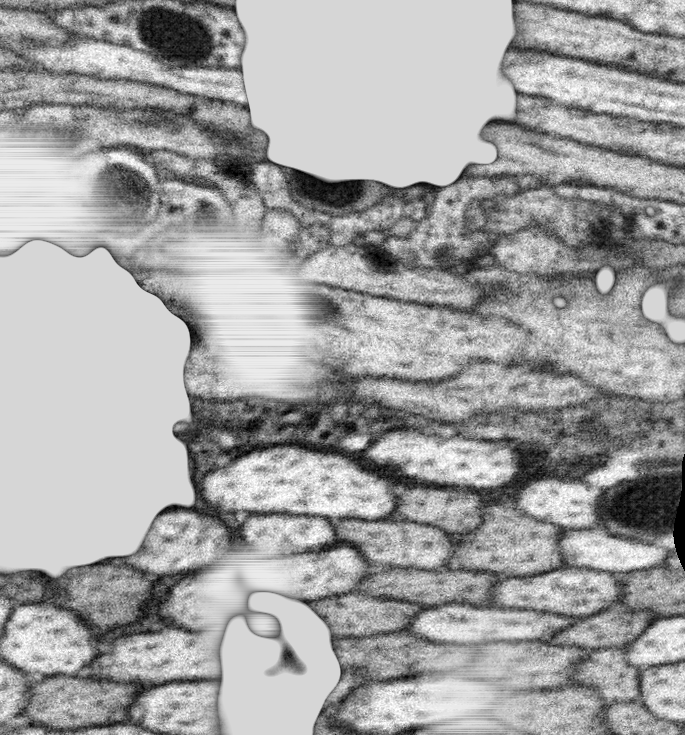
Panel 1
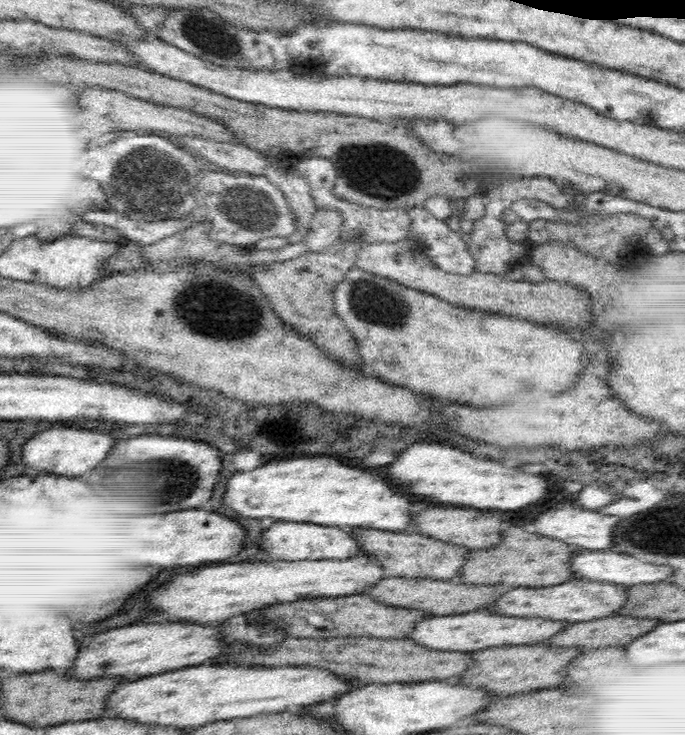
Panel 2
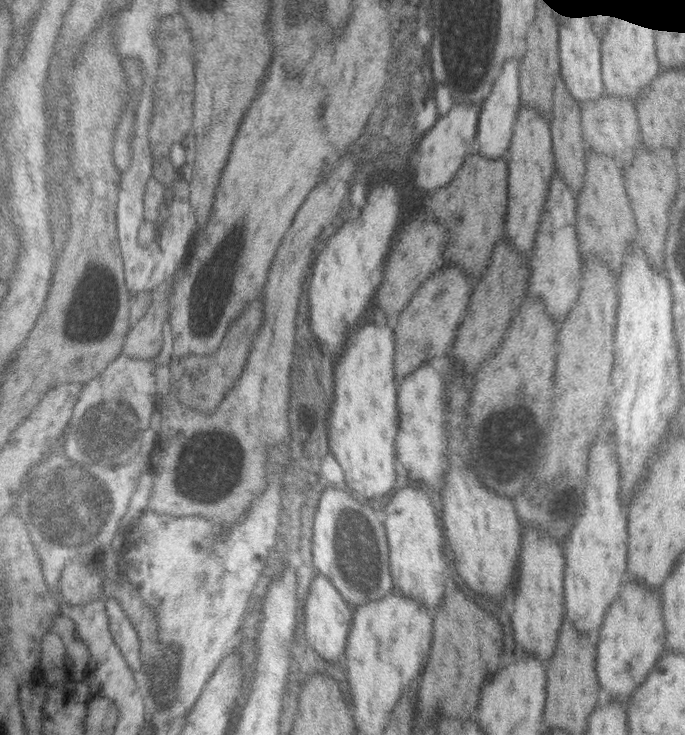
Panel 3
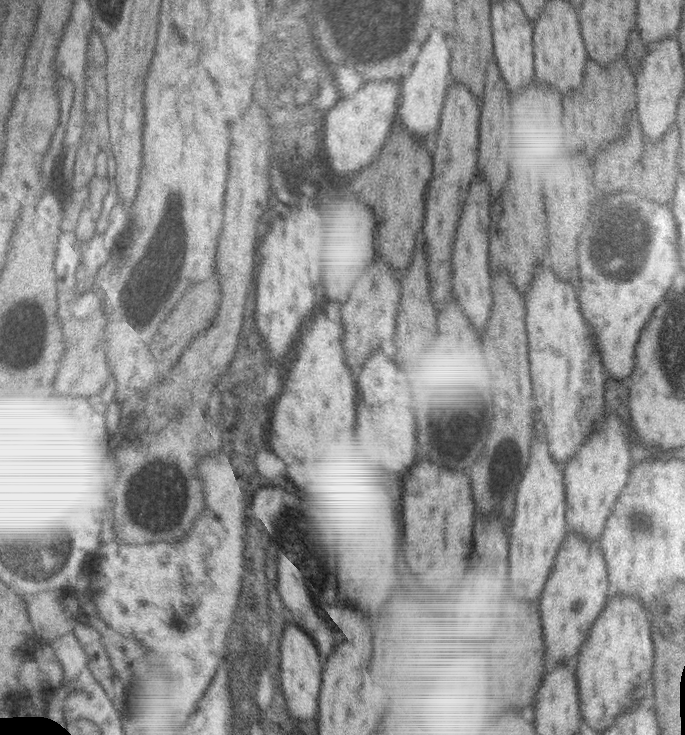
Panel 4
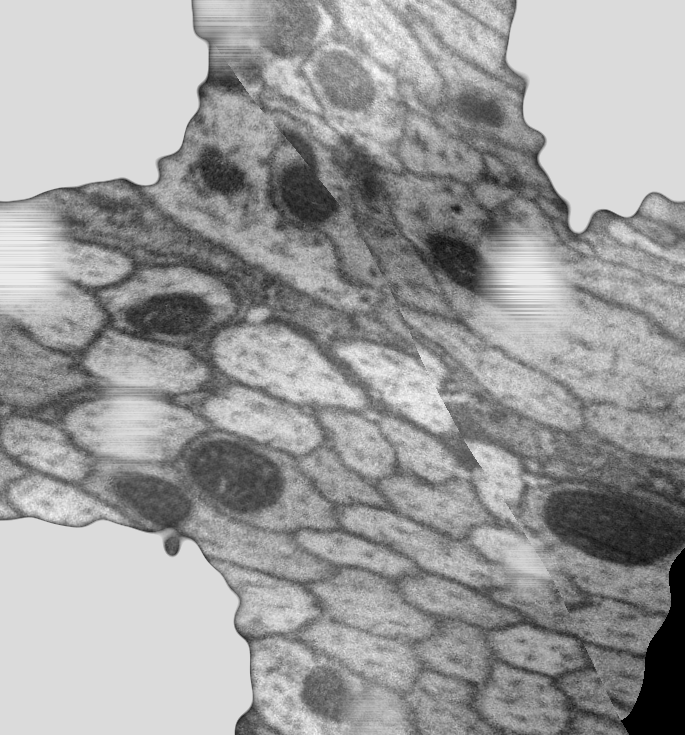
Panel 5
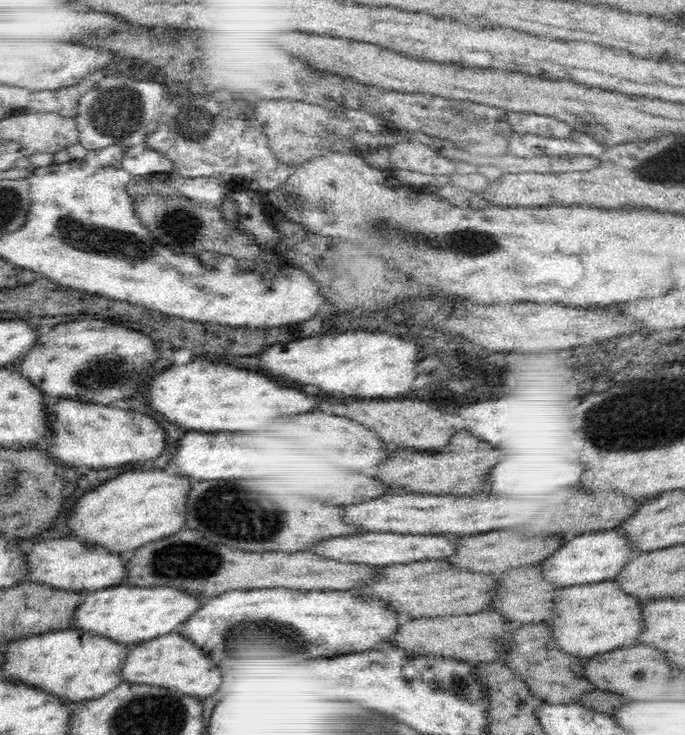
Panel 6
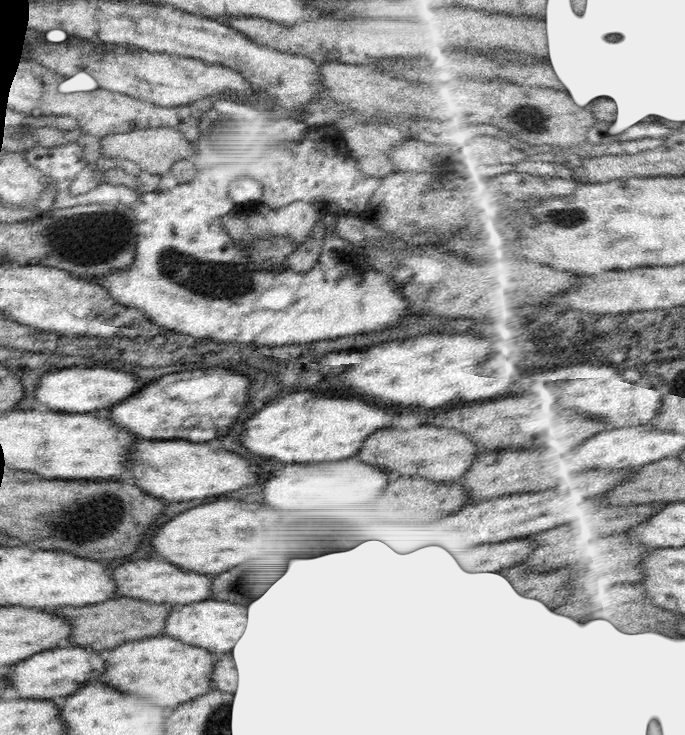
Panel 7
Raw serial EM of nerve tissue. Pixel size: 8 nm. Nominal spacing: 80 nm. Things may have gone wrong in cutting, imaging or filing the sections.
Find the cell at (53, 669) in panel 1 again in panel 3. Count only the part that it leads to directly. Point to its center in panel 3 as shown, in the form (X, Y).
(510, 713)

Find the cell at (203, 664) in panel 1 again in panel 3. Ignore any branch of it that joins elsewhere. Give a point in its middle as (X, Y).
(536, 625)

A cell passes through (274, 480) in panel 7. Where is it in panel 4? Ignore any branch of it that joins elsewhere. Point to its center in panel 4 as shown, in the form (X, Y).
(386, 426)

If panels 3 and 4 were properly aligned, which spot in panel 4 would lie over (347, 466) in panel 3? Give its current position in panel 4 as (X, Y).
(287, 451)

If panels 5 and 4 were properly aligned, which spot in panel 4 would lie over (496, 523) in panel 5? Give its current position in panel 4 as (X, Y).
(399, 136)

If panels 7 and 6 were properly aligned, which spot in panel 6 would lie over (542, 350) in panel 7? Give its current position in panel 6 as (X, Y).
(459, 383)

